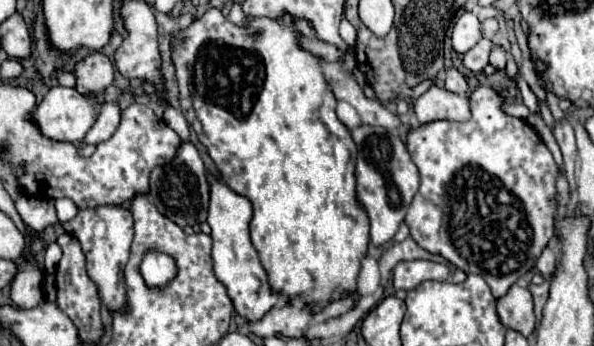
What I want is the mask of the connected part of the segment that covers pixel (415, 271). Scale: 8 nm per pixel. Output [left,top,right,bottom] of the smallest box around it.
[392,260,448,290]

